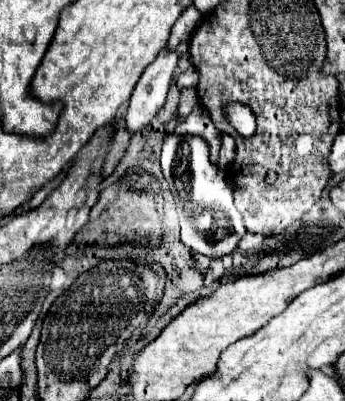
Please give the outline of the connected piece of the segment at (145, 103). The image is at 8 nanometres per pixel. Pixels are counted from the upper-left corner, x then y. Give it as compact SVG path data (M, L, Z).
M166 46L140 76L126 108L126 126L132 134L140 132L148 124L148 120L152 120L164 106L176 64L178 54L168 50Z

